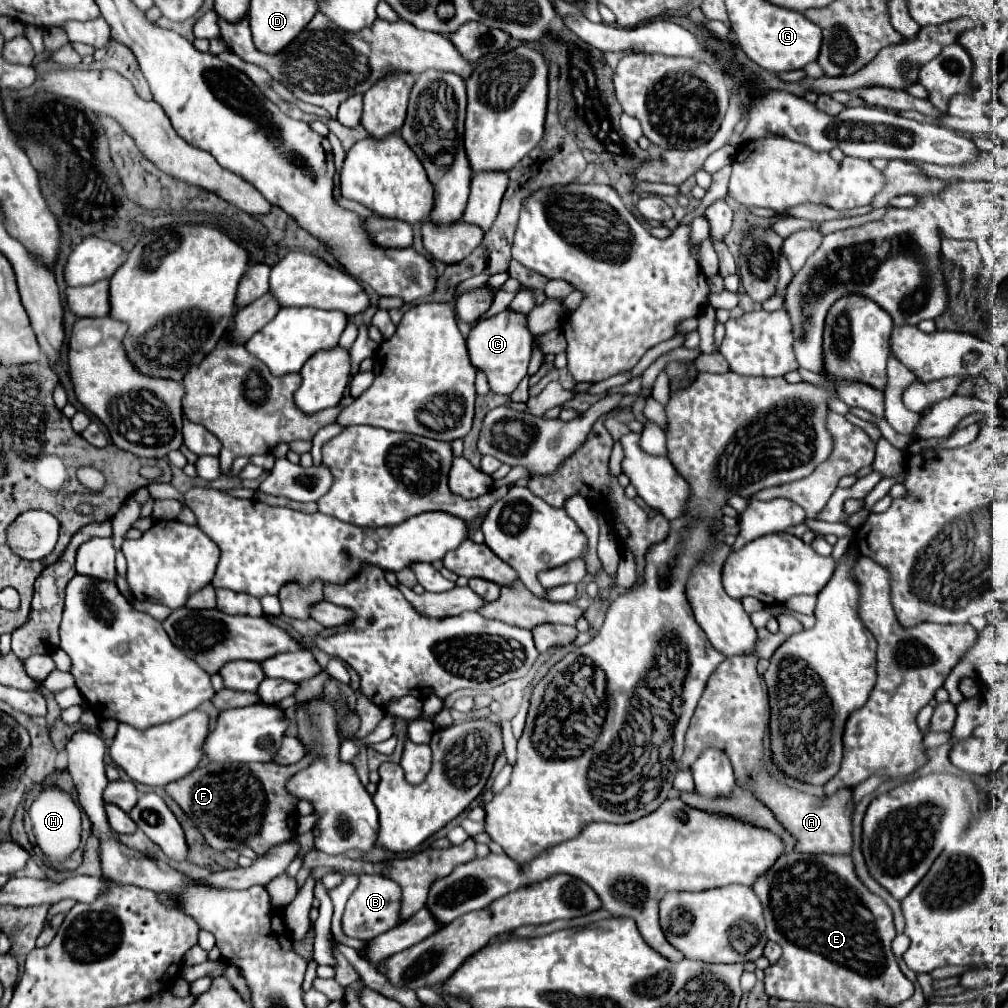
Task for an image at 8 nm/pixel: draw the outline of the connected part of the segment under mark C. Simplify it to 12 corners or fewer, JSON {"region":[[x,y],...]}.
{"region":[[527,313],[475,323],[471,363],[509,395],[527,375],[535,335]]}

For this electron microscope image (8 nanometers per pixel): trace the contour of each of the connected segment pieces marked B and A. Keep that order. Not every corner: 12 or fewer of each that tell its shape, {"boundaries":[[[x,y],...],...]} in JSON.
{"boundaries":[[[361,875],[345,905],[347,937],[371,940],[399,923],[401,887]],[[751,655],[725,659],[679,767],[707,747],[795,837],[849,853],[853,787],[815,797],[763,769],[769,701]]]}

